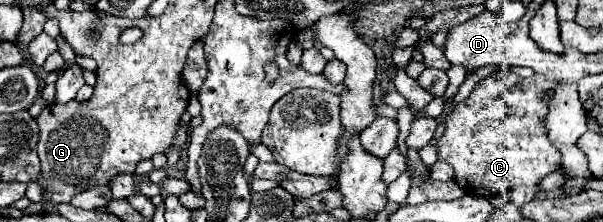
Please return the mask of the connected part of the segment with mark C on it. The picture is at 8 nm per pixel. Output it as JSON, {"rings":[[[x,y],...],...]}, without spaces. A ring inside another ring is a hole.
{"rings":[[[497,69],[489,77],[481,79],[471,95],[455,105],[455,111],[445,121],[445,133],[437,141],[439,147],[439,161],[445,161],[455,171],[455,181],[463,187],[469,195],[477,193],[479,197],[493,197],[493,195],[507,194],[509,189],[525,185],[537,187],[543,177],[555,171],[561,165],[561,155],[551,143],[547,141],[547,131],[543,125],[543,117],[547,107],[539,99],[543,91],[555,87],[553,81],[547,81],[545,75],[531,75],[527,79],[513,75],[509,69]]]}

